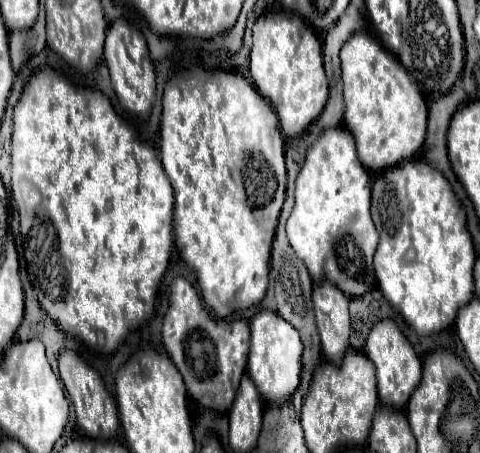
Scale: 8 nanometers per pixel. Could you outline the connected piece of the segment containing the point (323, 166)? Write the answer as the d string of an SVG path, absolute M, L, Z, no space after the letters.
M343 127L323 131L297 175L295 207L287 219L287 237L293 253L305 261L313 283L329 281L351 299L363 297L377 285L373 255L379 233L371 221L369 201L371 175L357 161L353 135Z

